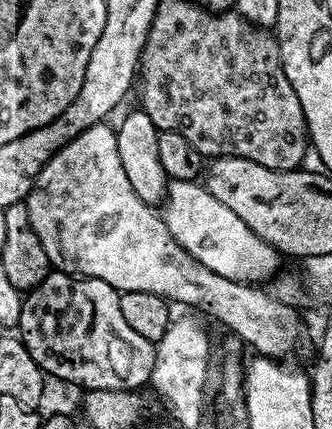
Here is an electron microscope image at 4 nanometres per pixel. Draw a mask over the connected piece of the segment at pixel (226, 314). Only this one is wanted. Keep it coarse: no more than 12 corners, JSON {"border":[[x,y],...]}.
{"border":[[107,122],[27,204],[49,264],[161,295],[283,360],[300,315],[218,277],[134,193]]}

